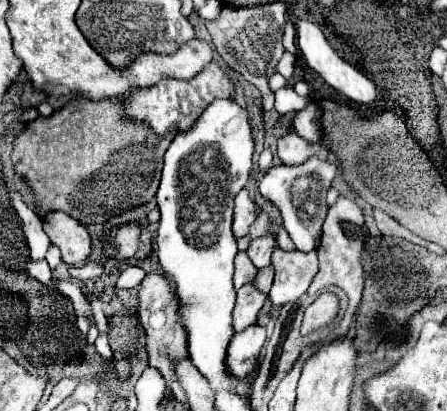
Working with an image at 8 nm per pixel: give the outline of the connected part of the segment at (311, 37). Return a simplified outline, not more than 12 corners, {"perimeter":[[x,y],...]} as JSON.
{"perimeter":[[299,20],[297,48],[339,94],[371,104],[377,88],[317,24]]}

